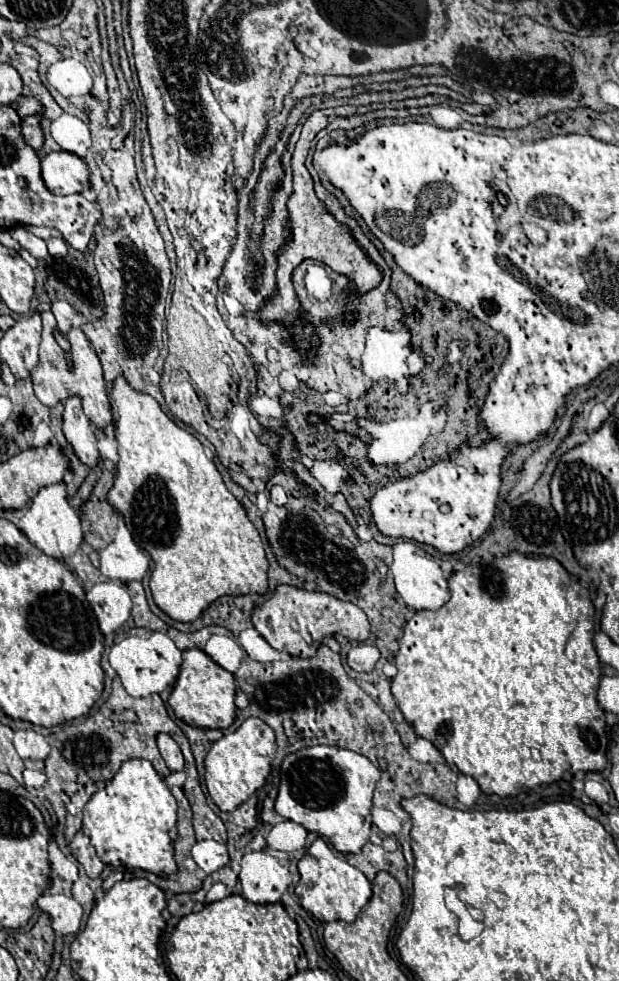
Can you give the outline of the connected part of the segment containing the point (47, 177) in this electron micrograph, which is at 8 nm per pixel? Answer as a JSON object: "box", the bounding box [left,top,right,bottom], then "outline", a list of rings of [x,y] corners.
{"box":[41,151,89,195],"outline":[[[69,151],[49,153],[41,159],[41,177],[53,195],[79,193],[89,185],[85,161]]]}

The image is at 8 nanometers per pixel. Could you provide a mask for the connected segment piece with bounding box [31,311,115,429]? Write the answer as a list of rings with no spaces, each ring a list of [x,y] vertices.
[[[51,311],[43,313],[43,339],[39,345],[39,365],[31,371],[31,379],[33,379],[33,389],[37,399],[47,405],[53,407],[59,401],[65,401],[69,395],[79,395],[83,401],[83,411],[85,415],[99,427],[103,429],[107,423],[115,421],[111,415],[111,405],[109,405],[109,397],[105,391],[105,381],[103,381],[103,373],[101,373],[101,363],[99,357],[95,353],[95,349],[91,347],[91,341],[87,339],[87,335],[81,329],[71,329],[69,333],[61,333],[69,343],[71,343],[71,361],[73,367],[67,363],[65,349],[61,349],[61,345],[57,345],[57,339],[53,337],[53,331],[57,329],[55,325],[55,317]]]

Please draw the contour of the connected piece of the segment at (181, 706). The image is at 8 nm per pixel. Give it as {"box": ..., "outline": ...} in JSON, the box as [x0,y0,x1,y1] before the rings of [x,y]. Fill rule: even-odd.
{"box":[169,649,235,729],"outline":[[[201,649],[183,651],[181,673],[169,697],[169,707],[177,719],[201,729],[227,729],[235,719],[235,677],[211,661]]]}

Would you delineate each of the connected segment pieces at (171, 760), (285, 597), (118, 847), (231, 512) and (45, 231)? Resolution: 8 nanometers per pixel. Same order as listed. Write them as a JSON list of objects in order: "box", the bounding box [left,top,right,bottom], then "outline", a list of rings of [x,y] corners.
[{"box":[157,733,183,771],"outline":[[[159,733],[157,735],[157,747],[159,747],[159,751],[161,751],[161,757],[165,759],[165,763],[167,763],[167,767],[171,769],[171,771],[179,771],[179,769],[183,769],[183,755],[181,755],[181,749],[179,749],[179,745],[167,735],[167,733]]]},{"box":[251,585,371,659],"outline":[[[277,585],[273,597],[253,609],[251,619],[255,629],[265,637],[265,641],[273,649],[285,651],[293,657],[303,657],[303,659],[313,657],[327,635],[339,633],[351,641],[363,643],[369,639],[369,633],[371,633],[371,625],[365,613],[357,605],[339,601],[335,597],[329,597],[327,593],[305,591],[291,585]]]},{"box":[83,759,177,877],"outline":[[[145,759],[125,761],[111,783],[97,791],[83,807],[83,831],[89,835],[97,857],[105,865],[137,867],[159,877],[177,873],[173,841],[169,837],[169,829],[175,827],[175,821],[177,801],[153,765]]]},{"box":[107,377,267,621],"outline":[[[117,377],[111,391],[117,409],[117,475],[107,493],[109,505],[123,515],[133,539],[153,559],[151,593],[157,607],[175,621],[195,621],[211,603],[223,595],[239,597],[267,591],[267,559],[261,537],[249,521],[243,505],[227,491],[215,463],[203,451],[203,445],[187,429],[181,429],[169,419],[159,403],[147,395],[131,389],[123,377]]]},{"box":[24,225,63,240],"outline":[[[25,225],[24,227],[35,234],[35,236],[44,240],[47,240],[49,237],[57,237],[63,239],[61,233],[59,233],[59,231],[53,227],[37,227],[32,225]]]}]

